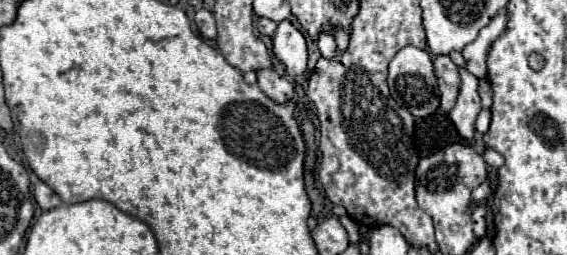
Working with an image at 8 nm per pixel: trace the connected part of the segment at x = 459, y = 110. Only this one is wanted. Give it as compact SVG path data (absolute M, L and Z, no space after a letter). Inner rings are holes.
M460 69L460 77L462 77L462 87L460 87L460 95L458 101L454 105L454 109L450 111L450 119L454 123L454 127L458 129L460 137L464 139L474 139L474 123L478 113L482 111L482 103L480 103L480 95L478 95L478 79L474 75L470 75L466 69Z

